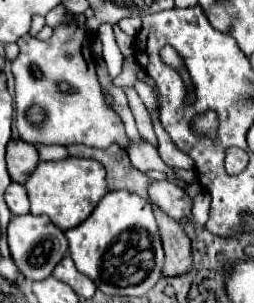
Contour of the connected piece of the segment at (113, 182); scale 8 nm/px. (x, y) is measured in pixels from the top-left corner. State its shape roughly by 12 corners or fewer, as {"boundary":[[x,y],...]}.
{"boundary":[[68,146],[68,156],[98,160],[110,192],[128,190],[150,202],[152,180],[130,164],[122,146]]}

